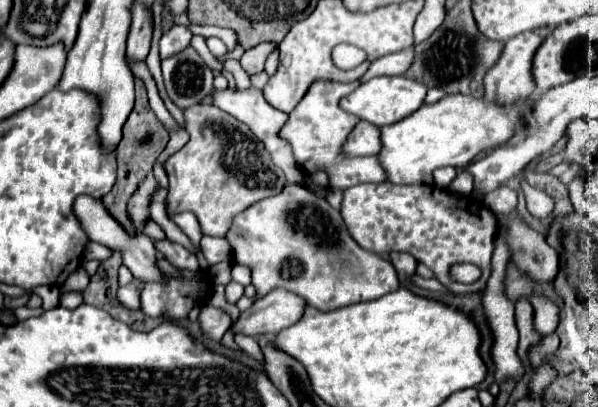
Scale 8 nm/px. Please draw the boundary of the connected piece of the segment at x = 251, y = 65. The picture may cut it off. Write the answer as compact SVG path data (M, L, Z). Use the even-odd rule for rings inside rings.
M258 44L250 50L244 52L244 56L240 58L240 64L242 68L248 72L248 74L256 74L256 72L262 72L264 70L264 62L266 62L266 56L276 48L276 44Z

